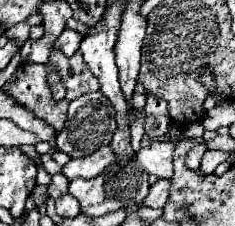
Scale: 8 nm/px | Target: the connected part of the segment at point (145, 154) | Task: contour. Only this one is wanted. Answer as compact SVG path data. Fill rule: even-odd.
M147 135L141 141L141 149L135 155L135 161L149 173L163 179L171 179L173 175L173 151L175 143L161 141L161 139L149 139Z

